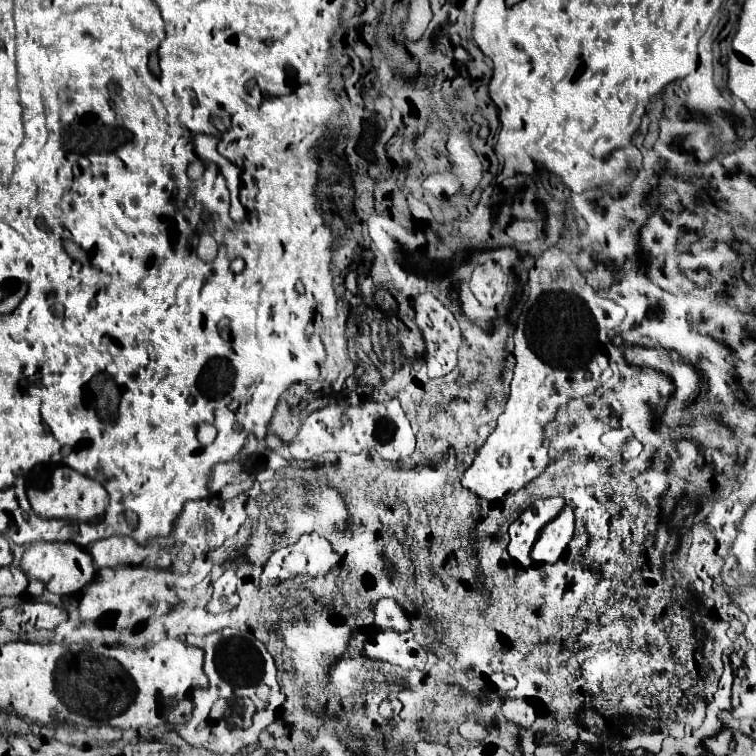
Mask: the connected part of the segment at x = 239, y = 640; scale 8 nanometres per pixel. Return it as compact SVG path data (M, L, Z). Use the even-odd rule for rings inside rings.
M211 633L205 637L187 637L187 641L195 647L201 647L205 651L205 673L209 677L209 687L205 689L193 689L193 701L195 701L195 713L193 721L187 725L187 733L205 733L205 705L213 705L217 699L251 699L255 705L255 715L251 717L251 739L257 739L263 727L267 727L279 707L285 701L285 695L279 689L279 683L275 679L275 663L271 661L271 655L267 653L265 645L257 641L255 637L223 637L223 633ZM227 645L227 655L225 655Z

